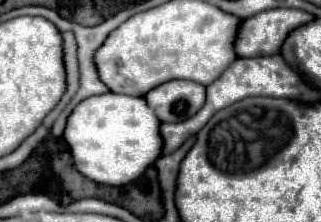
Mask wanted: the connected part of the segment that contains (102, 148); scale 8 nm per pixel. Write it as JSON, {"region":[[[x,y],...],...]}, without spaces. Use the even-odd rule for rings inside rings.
{"region":[[[114,92],[82,100],[66,120],[64,140],[72,150],[76,170],[108,186],[124,186],[138,180],[162,154],[160,122],[152,114],[152,108],[144,98]]]}

